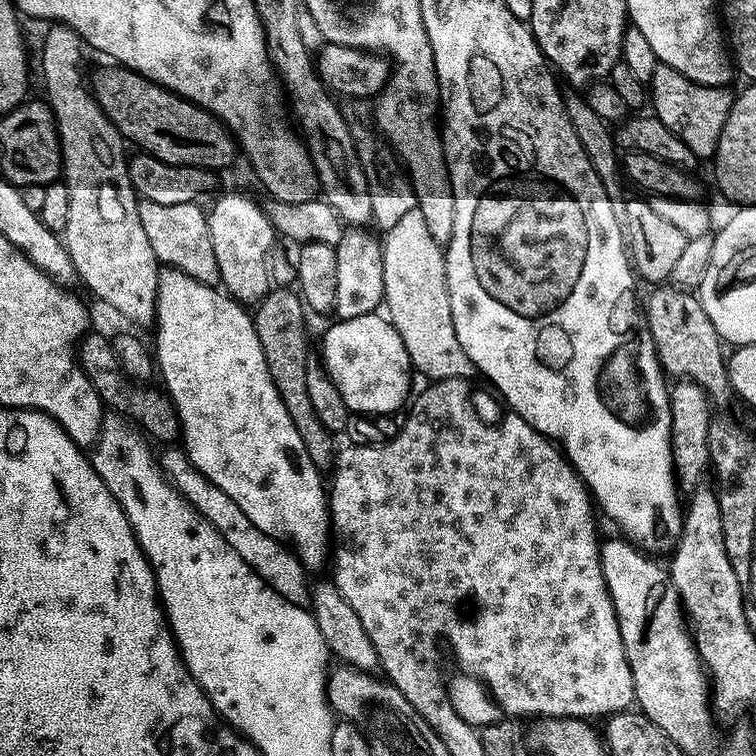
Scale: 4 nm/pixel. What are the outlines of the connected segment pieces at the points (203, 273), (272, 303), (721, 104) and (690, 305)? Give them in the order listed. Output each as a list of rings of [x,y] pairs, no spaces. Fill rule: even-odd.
[[[141,199],[139,205],[138,218],[142,218],[142,230],[146,230],[146,238],[150,242],[150,247],[154,249],[154,254],[161,265],[182,270],[186,274],[190,274],[190,278],[194,278],[203,284],[213,286],[220,284],[220,267],[218,266],[218,258],[214,258],[214,242],[210,242],[208,218],[205,209],[199,208],[199,203],[162,205],[161,203]]]
[[[273,287],[255,305],[254,323],[258,342],[262,342],[266,370],[270,370],[270,378],[274,382],[274,390],[278,390],[282,406],[286,406],[286,414],[290,414],[290,422],[294,422],[294,430],[298,430],[298,438],[302,438],[306,454],[310,454],[310,462],[314,462],[316,468],[328,470],[333,467],[338,447],[332,441],[335,440],[333,433],[322,426],[306,391],[306,361],[310,359],[310,354],[307,348],[308,332],[304,329],[304,312],[306,305],[293,289],[291,292],[288,288]]]
[[[657,63],[650,85],[650,108],[652,104],[651,111],[662,122],[662,126],[678,134],[678,138],[682,138],[682,142],[686,142],[686,146],[690,146],[698,158],[712,158],[716,155],[716,143],[722,134],[722,126],[726,126],[726,118],[732,109],[734,96],[728,91],[727,87],[696,84],[678,74],[678,70]]]
[[[656,286],[646,296],[646,315],[650,334],[654,338],[656,357],[669,377],[683,378],[697,384],[713,405],[733,399],[730,368],[726,363],[725,345],[706,310],[702,310],[699,295],[675,286]]]

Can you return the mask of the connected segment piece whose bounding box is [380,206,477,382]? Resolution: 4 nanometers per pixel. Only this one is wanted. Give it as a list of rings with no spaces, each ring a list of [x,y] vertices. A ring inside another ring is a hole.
[[[419,206],[383,233],[380,253],[384,279],[383,307],[388,308],[387,319],[398,330],[413,369],[419,375],[421,372],[428,382],[475,377],[477,370],[466,350],[462,350],[458,334],[454,334],[454,314],[450,314],[450,294],[444,269],[445,249],[434,242]]]

